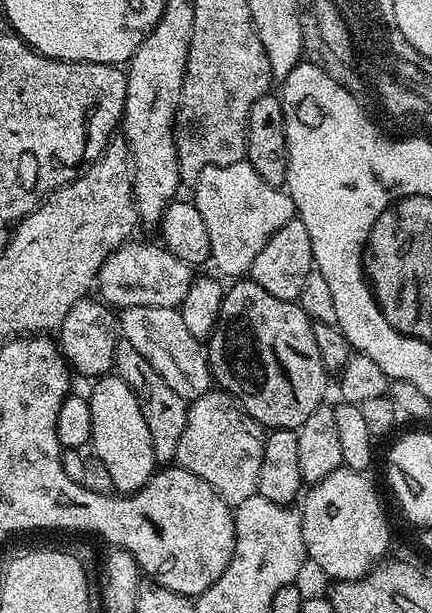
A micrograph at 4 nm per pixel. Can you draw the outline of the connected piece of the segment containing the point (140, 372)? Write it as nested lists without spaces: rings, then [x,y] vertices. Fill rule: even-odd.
[[[125,340],[119,341],[114,353],[114,370],[117,377],[122,378],[128,384],[128,388],[132,388],[140,404],[140,412],[144,412],[144,421],[148,424],[148,432],[152,436],[155,463],[173,463],[176,444],[184,433],[187,399],[176,396],[176,392],[172,392],[172,388],[168,388],[168,384],[160,380],[160,372],[156,372],[156,368],[152,368],[152,364],[148,364],[148,360],[144,360],[144,356],[140,356],[140,352],[136,352],[136,348],[132,348],[132,344]]]

